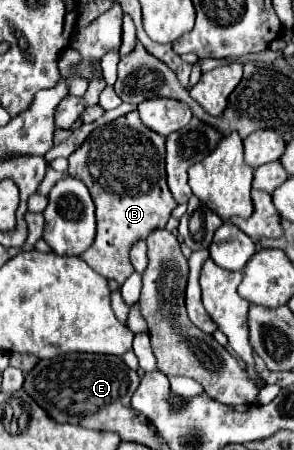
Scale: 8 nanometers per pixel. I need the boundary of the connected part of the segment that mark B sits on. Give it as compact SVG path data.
M127 113L103 127L97 127L85 143L69 157L69 175L83 181L93 197L97 207L97 235L95 243L81 255L81 259L105 279L113 279L123 285L125 279L133 273L133 265L129 263L129 251L137 239L147 239L149 231L157 227L165 227L173 207L177 201L173 199L167 181L165 181L165 137L145 127L139 119L139 113Z

